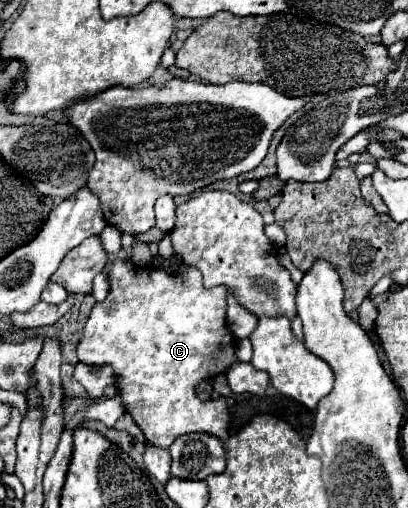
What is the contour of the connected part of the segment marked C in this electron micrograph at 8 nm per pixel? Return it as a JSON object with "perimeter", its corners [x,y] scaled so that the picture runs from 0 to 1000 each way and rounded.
{"perimeter":[[[282,512],[262,539],[267,579],[252,594],[238,594],[213,626],[203,669],[189,681],[189,701],[208,717],[272,720],[282,728],[292,780],[350,846],[355,862],[375,878],[414,882],[429,858],[458,850],[507,850],[551,866],[561,839],[561,811],[547,787],[493,791],[478,776],[488,752],[556,736],[556,728],[586,713],[576,697],[576,661],[556,646],[556,563],[502,567],[498,543],[473,520],[444,520],[429,535],[395,528],[341,528],[316,512]]]}

